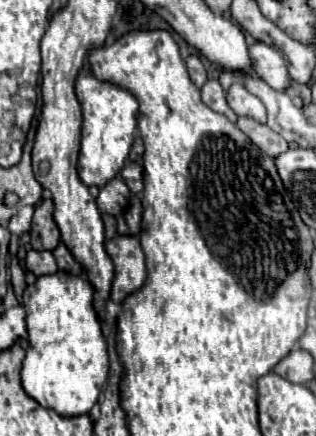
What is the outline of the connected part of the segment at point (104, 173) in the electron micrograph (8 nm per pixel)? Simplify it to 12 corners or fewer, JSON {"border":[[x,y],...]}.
{"border":[[78,75],[78,175],[102,187],[134,141],[138,101]]}

